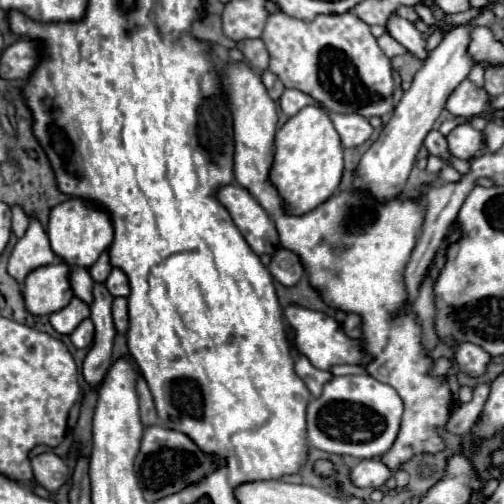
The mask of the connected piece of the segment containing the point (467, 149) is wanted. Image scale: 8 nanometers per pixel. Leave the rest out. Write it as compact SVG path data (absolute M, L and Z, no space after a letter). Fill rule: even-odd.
M460 124L448 134L448 146L452 156L460 160L474 160L486 152L484 132L474 130L470 124Z

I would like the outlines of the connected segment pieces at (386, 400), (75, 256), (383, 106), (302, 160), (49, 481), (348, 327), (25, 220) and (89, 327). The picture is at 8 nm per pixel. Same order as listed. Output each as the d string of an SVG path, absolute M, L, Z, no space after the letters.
M368 374L336 376L324 386L322 396L308 404L308 442L314 448L332 454L356 458L382 456L392 448L398 436L402 410L402 398L392 386L378 382Z
M68 198L66 202L58 204L50 212L50 222L46 230L56 256L62 258L64 262L84 266L84 268L90 268L98 260L98 256L110 248L114 238L112 216L104 208L84 202L82 198Z
M276 12L268 16L262 40L270 52L268 70L272 70L286 88L302 90L326 108L342 114L354 112L364 118L382 118L392 112L392 64L380 50L370 26L356 14L328 14L304 22Z
M306 106L292 116L274 140L270 182L278 190L286 214L308 214L324 204L342 180L342 144L330 116L318 106Z
M44 452L44 454L34 456L32 470L34 470L36 482L50 492L58 490L70 476L70 468L54 452Z
M350 312L346 316L346 320L344 320L344 330L346 330L348 336L358 338L360 336L360 330L362 330L362 318L360 318L360 314L352 314Z
M12 206L12 232L22 238L26 228L30 224L30 218L24 214L24 210L20 206Z
M86 318L72 334L70 334L70 340L76 348L86 348L92 344L94 340L94 322L90 318Z

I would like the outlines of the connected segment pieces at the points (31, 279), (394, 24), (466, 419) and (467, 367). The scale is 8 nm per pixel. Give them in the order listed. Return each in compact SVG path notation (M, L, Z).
M54 262L42 266L40 270L32 270L22 286L24 306L34 316L50 316L72 300L72 288L68 280L68 264Z
M392 14L388 18L388 34L392 38L396 38L410 54L414 54L416 58L424 60L428 58L428 50L426 50L426 40L422 40L422 34L414 28L412 22L408 22L406 18L398 16L398 14Z
M478 384L474 388L472 402L462 404L456 412L452 412L450 420L442 428L448 430L448 432L452 432L452 434L466 434L474 426L474 422L478 420L482 408L484 408L484 402L488 398L488 392L490 392L490 388L486 384Z
M460 342L460 344L452 344L450 346L454 350L454 360L460 368L460 372L464 372L466 376L472 376L472 378L478 378L486 372L488 368L488 362L490 362L490 354L472 344L472 342Z

